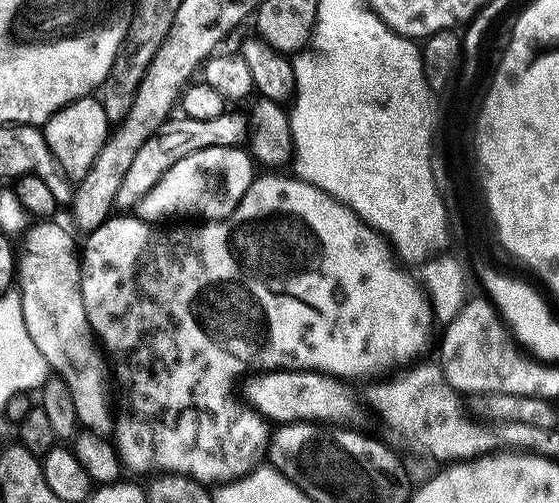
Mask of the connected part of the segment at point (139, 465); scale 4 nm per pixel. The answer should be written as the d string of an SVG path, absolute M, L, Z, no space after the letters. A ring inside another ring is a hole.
M271 173L268 179L256 178L251 187L240 199L240 203L230 216L226 219L218 221L207 221L202 224L203 228L199 227L179 227L176 231L162 231L162 226L147 221L138 217L132 219L117 219L117 217L110 217L97 230L90 232L86 236L87 248L82 248L81 251L81 266L79 272L81 273L81 297L85 301L85 317L89 317L89 325L91 330L95 332L95 338L101 344L102 350L105 352L110 366L113 368L114 378L117 380L117 387L127 394L127 415L118 416L117 422L114 424L114 432L117 433L119 441L119 452L117 451L118 458L121 460L122 466L127 467L131 471L151 471L159 473L174 473L176 475L188 475L190 479L199 480L203 485L222 485L230 483L236 479L244 478L249 475L255 468L260 466L261 460L266 456L267 444L269 442L269 427L262 415L258 413L247 413L251 415L243 415L244 408L237 404L231 403L231 393L227 389L227 382L230 381L234 375L239 375L242 371L246 373L262 373L265 371L317 371L327 377L339 377L337 375L345 375L351 379L357 375L371 375L374 371L383 371L389 367L392 369L398 368L400 365L410 364L412 361L418 360L419 354L427 347L427 337L431 333L431 321L433 322L433 313L429 308L428 300L426 299L424 291L415 291L415 287L411 287L411 283L407 283L407 279L403 279L403 275L399 275L399 265L393 258L392 248L389 246L386 239L379 234L378 231L367 226L354 211L348 210L344 203L338 203L335 198L329 193L325 193L321 189L317 189L312 183L305 183L298 177L290 177L291 179L278 179L278 174ZM199 407L203 411L208 411L211 415L199 415Z

